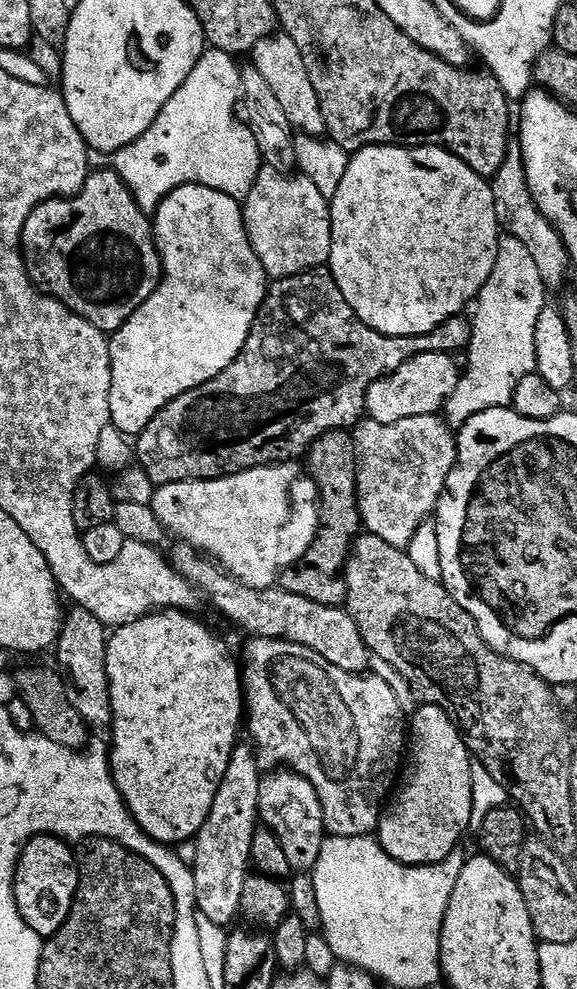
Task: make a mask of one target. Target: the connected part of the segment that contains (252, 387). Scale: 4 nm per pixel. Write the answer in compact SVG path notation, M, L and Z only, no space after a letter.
M313 270L297 276L287 276L281 280L272 280L269 283L266 298L254 318L254 326L246 338L246 346L242 346L236 361L226 370L222 370L222 374L218 374L218 378L174 398L174 402L167 404L156 415L150 422L150 426L146 426L146 430L141 432L135 441L135 463L140 470L149 476L150 482L159 486L182 482L183 480L217 480L218 478L233 476L242 470L261 468L267 464L286 464L299 461L307 453L308 447L318 438L322 438L322 434L355 429L365 415L364 398L374 382L378 382L384 376L398 370L398 366L402 366L407 360L418 354L430 354L431 352L463 353L467 349L471 337L472 322L464 314L452 316L446 322L442 322L442 326L438 326L426 334L418 334L417 336L387 336L382 334L370 326L366 326L366 322L362 322L358 318L358 314L354 314L354 310L350 310L350 302L346 302L346 298L342 298L342 290L338 290L338 282L334 282L332 273L328 270Z

